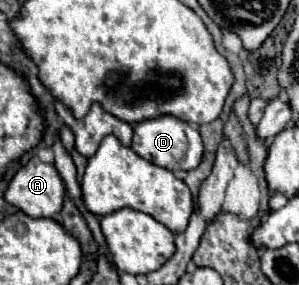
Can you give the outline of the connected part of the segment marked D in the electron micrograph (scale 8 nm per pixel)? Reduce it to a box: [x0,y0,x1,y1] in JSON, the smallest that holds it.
[130,115,204,171]

